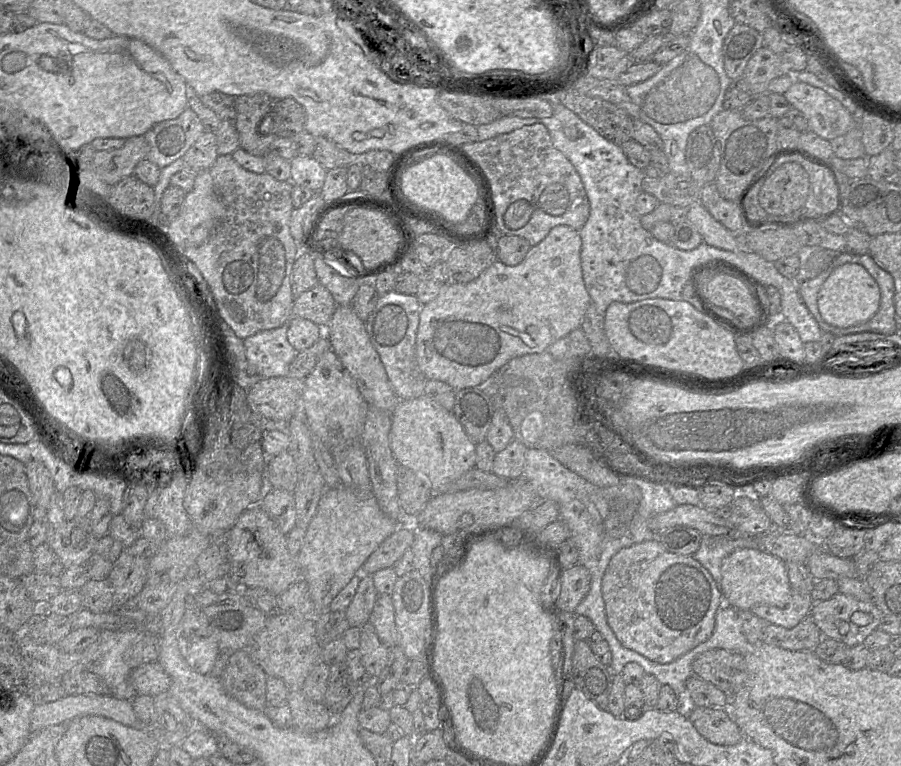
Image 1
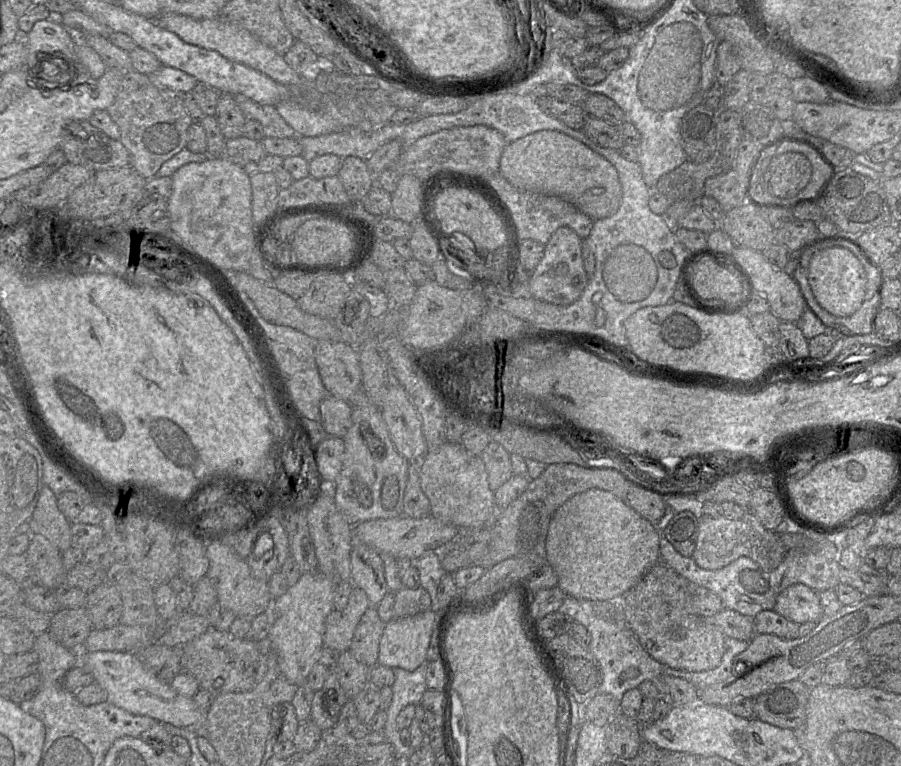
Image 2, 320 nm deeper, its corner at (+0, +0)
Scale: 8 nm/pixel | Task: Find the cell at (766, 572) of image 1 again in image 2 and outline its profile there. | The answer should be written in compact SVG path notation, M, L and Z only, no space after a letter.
M803 583L785 588L777 596L773 610L798 624L819 621L823 616L819 592Z

